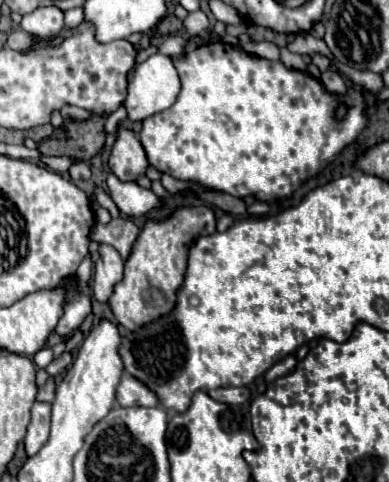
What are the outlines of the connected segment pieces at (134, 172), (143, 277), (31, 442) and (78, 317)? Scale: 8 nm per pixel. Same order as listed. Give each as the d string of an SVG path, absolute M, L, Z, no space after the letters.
M118 124L116 142L110 150L108 166L124 182L136 180L138 176L142 176L148 166L148 158L140 140L124 124Z
M208 206L176 208L166 220L146 220L132 252L124 264L124 278L114 286L108 300L114 318L128 330L146 324L162 314L168 314L176 304L176 290L184 280L188 248L198 236L216 230L216 216Z
M34 402L32 418L26 430L26 438L24 438L28 456L34 456L44 446L44 442L48 440L48 432L50 432L50 404Z
M78 292L76 296L72 296L72 298L64 304L64 314L60 316L60 320L58 320L56 328L54 328L56 334L64 336L64 334L72 332L74 328L78 328L78 326L84 322L84 318L86 318L90 312L92 312L90 298Z

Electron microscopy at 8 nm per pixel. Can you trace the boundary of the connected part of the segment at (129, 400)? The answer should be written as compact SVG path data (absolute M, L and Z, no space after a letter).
M122 374L118 390L116 390L116 400L120 406L158 406L160 402L156 400L156 396L152 396L152 392L148 392L148 388L144 388L144 384L140 384L138 380L132 380L132 376Z

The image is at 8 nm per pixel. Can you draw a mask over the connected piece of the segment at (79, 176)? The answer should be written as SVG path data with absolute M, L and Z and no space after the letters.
M78 160L68 172L70 172L72 180L88 180L90 178L90 166L86 162L82 162L82 160Z

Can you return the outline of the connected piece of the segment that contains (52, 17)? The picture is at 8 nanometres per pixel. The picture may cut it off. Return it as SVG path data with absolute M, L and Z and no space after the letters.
M36 8L30 14L22 16L20 28L32 36L48 38L52 34L58 34L64 30L64 12L60 8Z

